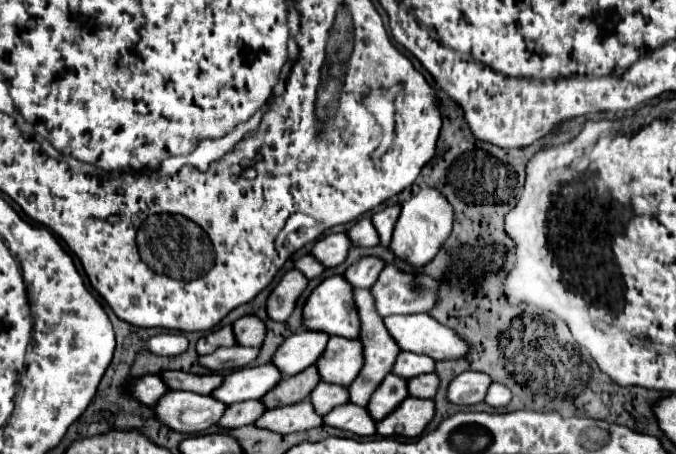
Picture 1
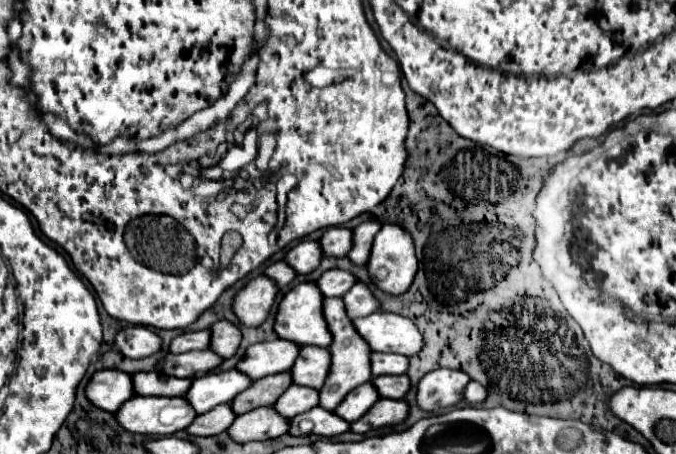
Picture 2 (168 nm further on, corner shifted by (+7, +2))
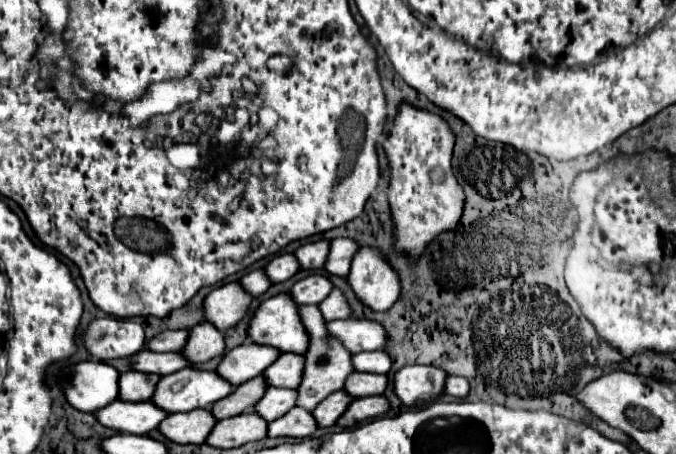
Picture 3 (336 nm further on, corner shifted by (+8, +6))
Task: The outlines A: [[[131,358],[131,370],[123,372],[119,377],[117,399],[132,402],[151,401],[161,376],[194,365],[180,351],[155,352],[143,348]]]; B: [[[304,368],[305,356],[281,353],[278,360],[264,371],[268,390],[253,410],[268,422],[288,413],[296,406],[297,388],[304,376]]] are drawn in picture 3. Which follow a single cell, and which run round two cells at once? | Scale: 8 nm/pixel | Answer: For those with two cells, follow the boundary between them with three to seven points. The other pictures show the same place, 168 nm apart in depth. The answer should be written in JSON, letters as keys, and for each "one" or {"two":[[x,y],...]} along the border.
{"A":{"two":[[131,370],[153,372],[161,375]]},"B":{"two":[[268,386],[282,387],[296,389]]}}

